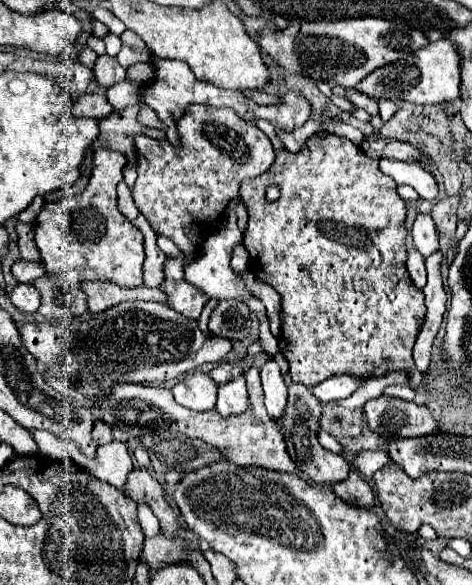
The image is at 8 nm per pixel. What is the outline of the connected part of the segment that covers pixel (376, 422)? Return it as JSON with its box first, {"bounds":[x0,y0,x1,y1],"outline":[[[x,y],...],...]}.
{"bounds":[365,395,435,443],"outline":[[[381,395],[365,403],[367,427],[387,443],[403,437],[425,437],[433,433],[435,419],[423,405]]]}

